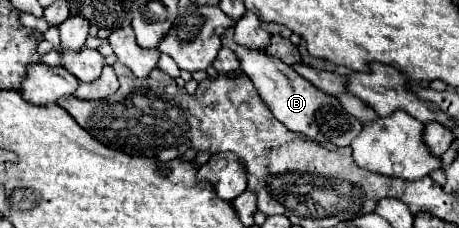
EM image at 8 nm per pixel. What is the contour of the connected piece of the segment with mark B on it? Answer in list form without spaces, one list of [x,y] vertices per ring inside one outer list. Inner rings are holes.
[[[229,29],[227,35],[223,37],[223,45],[231,47],[237,53],[237,57],[241,61],[241,71],[251,77],[259,97],[271,109],[273,117],[279,123],[283,123],[289,131],[301,133],[317,143],[333,143],[339,147],[349,147],[351,141],[361,133],[363,125],[339,105],[337,97],[331,97],[331,95],[319,91],[315,85],[311,85],[307,79],[297,75],[281,59],[269,57],[265,51],[249,51],[249,49],[237,45],[233,41],[233,29]]]

